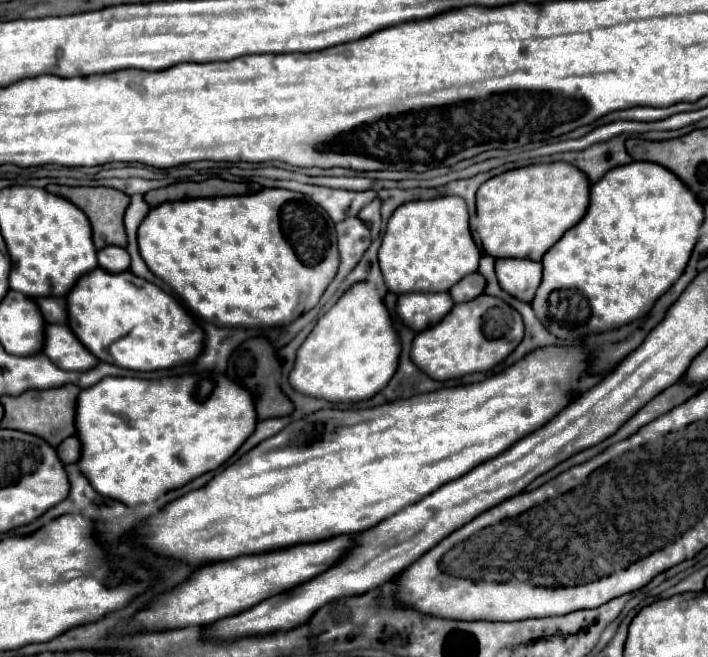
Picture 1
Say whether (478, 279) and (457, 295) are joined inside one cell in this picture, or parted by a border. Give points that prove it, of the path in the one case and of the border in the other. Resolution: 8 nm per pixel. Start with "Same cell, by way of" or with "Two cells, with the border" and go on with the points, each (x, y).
Same cell, by way of (465, 283)

